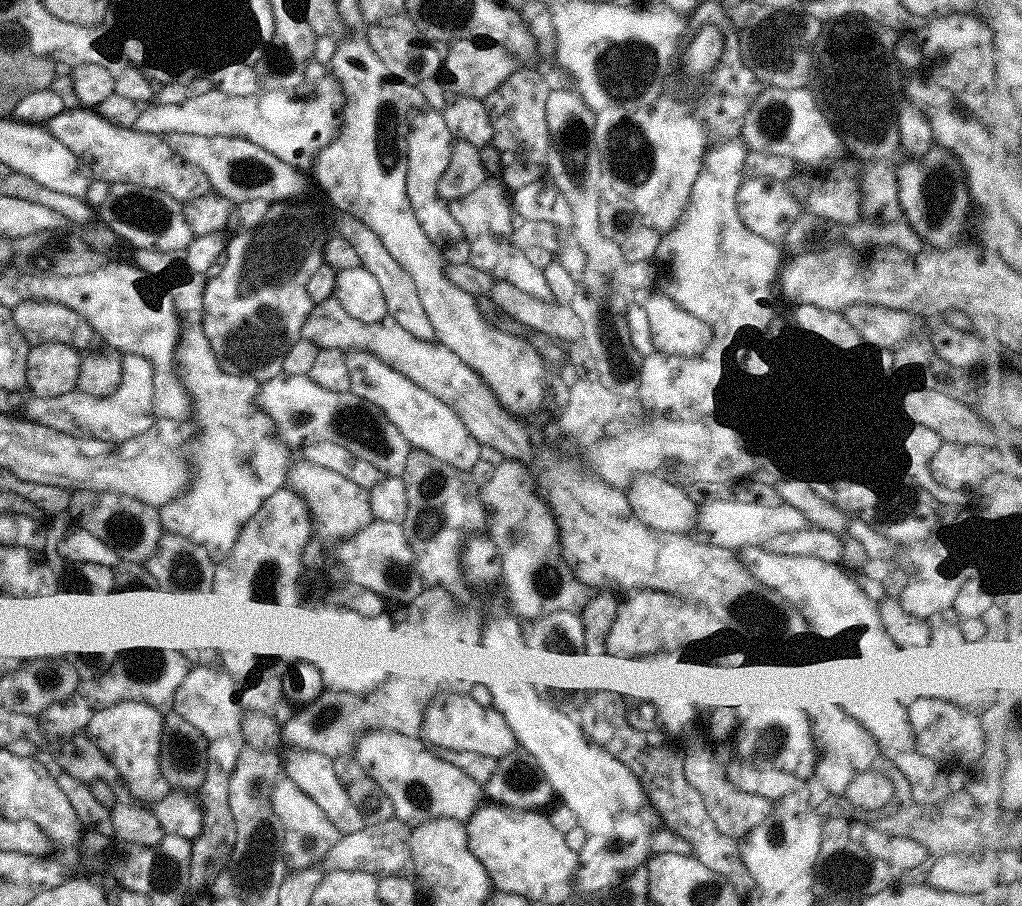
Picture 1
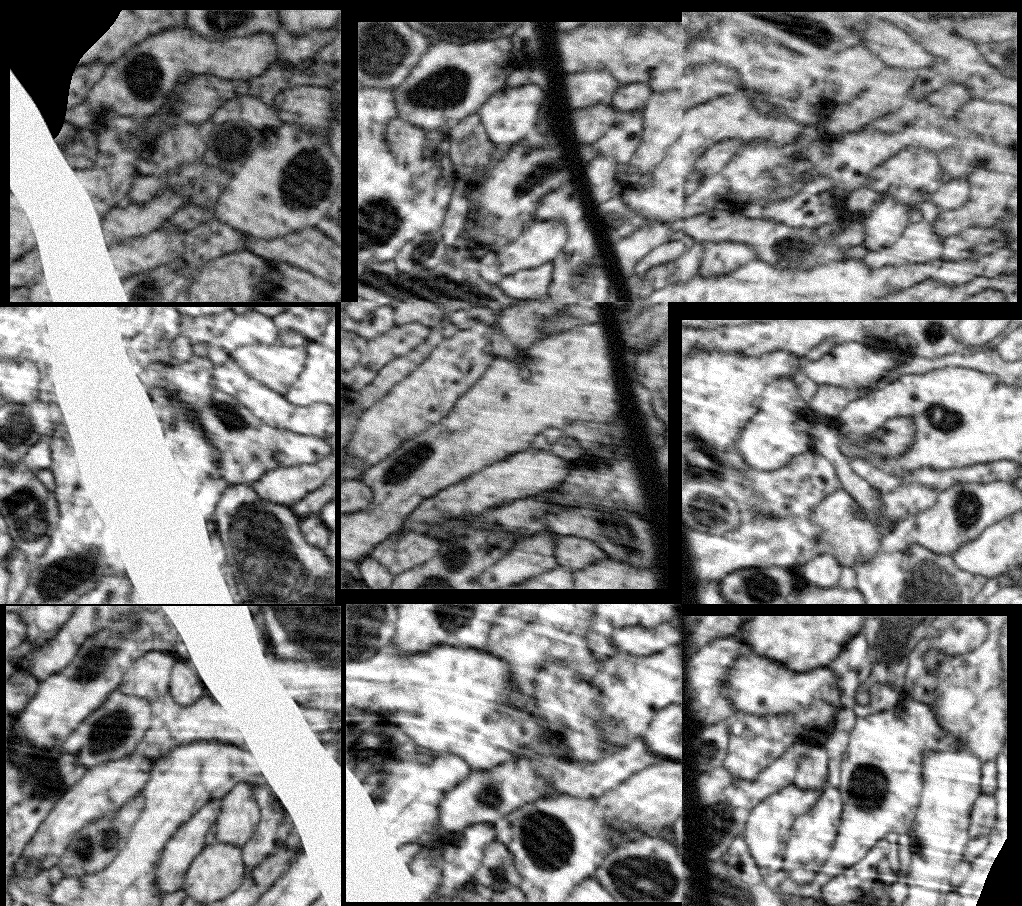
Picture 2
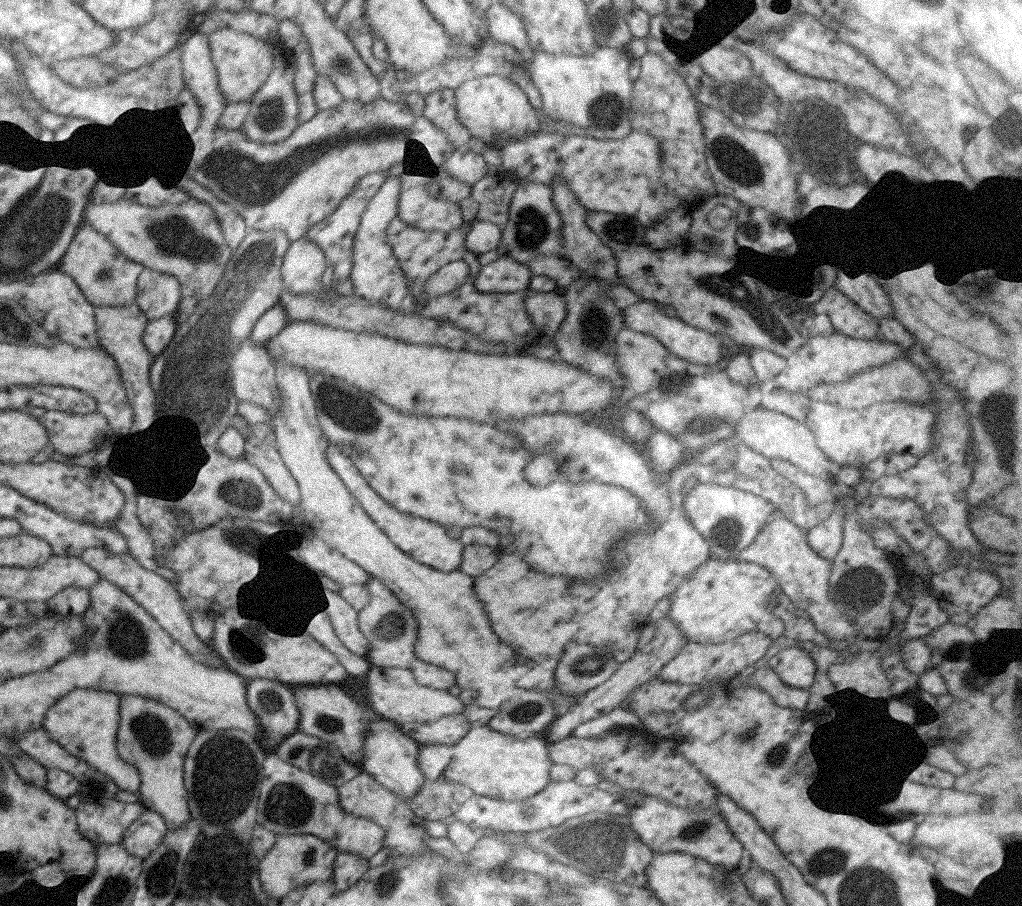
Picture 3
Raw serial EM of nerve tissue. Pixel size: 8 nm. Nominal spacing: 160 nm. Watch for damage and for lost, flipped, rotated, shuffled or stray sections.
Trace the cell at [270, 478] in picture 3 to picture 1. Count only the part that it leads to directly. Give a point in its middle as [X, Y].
[330, 371]

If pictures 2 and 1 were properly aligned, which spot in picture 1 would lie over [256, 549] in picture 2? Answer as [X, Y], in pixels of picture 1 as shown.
[284, 230]

